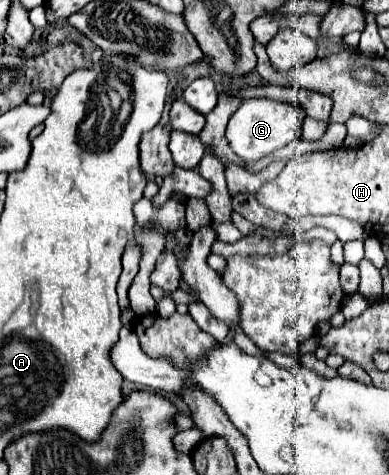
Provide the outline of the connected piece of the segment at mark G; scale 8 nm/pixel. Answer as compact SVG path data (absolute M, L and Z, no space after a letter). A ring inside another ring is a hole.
M266 97L244 99L242 105L238 107L238 111L228 121L226 139L230 143L230 149L240 159L244 159L246 163L258 161L258 159L266 157L266 155L270 155L272 151L286 147L290 141L300 139L304 117L306 117L306 113L298 105L272 101L272 99L266 99Z

